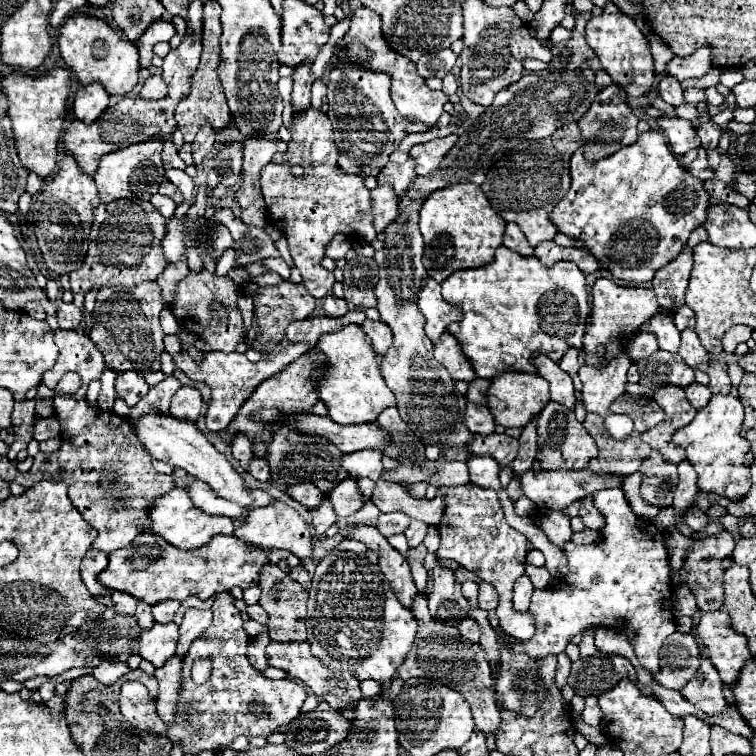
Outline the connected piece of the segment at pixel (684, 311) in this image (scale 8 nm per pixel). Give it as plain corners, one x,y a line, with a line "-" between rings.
682,306
682,308
678,308
676,310
676,314
674,314
674,324
676,324
676,328
678,330
684,330
684,328
694,328
694,324
696,324
696,318
694,318
694,310
690,308
690,306

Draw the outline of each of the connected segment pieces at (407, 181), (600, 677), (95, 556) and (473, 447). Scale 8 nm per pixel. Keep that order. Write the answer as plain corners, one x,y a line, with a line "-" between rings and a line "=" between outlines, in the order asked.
408,158
404,164
396,164
396,162
388,162
380,174
378,174
378,184
392,184
396,194
404,194
404,190
408,190
408,186
412,184
412,180
416,178
416,162
412,158
=
598,650
594,656
572,662
568,684
578,696
586,698
600,696
600,692
614,688
622,678
630,678
636,682
636,670
630,660
=
88,550
88,554
82,558
82,580
86,584
86,588
94,594
94,596
106,596
110,594
110,590
106,590
104,586
100,586
100,582
96,582
96,578
100,576
100,570
104,570
104,566
108,564
108,556
104,552
96,552
96,550
=
492,434
492,436
474,436
468,446
472,454
490,454
500,466
510,466
510,462
518,454
518,440
508,434

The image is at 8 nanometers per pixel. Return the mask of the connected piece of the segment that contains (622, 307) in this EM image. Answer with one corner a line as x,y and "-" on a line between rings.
599,278
594,282
592,290
592,326
584,336
584,348
586,348
586,364
601,368
605,362
605,354
597,352
600,344
606,344
606,340
616,338
620,340
620,330
636,330
640,324
644,324
656,310
660,308
656,302
656,296
650,288
630,288
630,286
618,286
612,279

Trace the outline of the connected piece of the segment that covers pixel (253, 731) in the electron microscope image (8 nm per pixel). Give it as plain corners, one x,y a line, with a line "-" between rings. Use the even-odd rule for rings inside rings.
228,592
216,594
212,604
212,626
204,630
200,638
196,638
184,656
182,666
182,682
178,692
178,704
174,712
174,720
170,724
162,722
162,718
156,712
156,700
148,694
148,688
140,682
124,682
120,688
120,712
124,718
134,724
140,730
148,730
154,734
164,734
172,742
180,742
184,754
200,754
204,750
210,750
218,754
220,750
228,748
236,736
264,736
268,738
282,726
290,724
298,714
300,706
304,704
308,692
306,688
292,680
270,680
260,670
252,668
246,656
246,648
250,642
250,636
244,630
244,620
234,606
234,596
-
208,658
212,662
212,676
204,686
188,686
188,672
194,660
-
252,704
264,706
266,714
256,716
252,714

